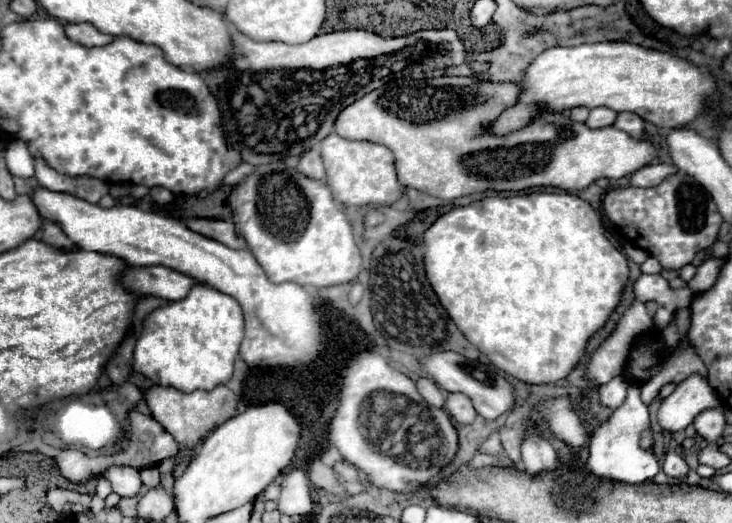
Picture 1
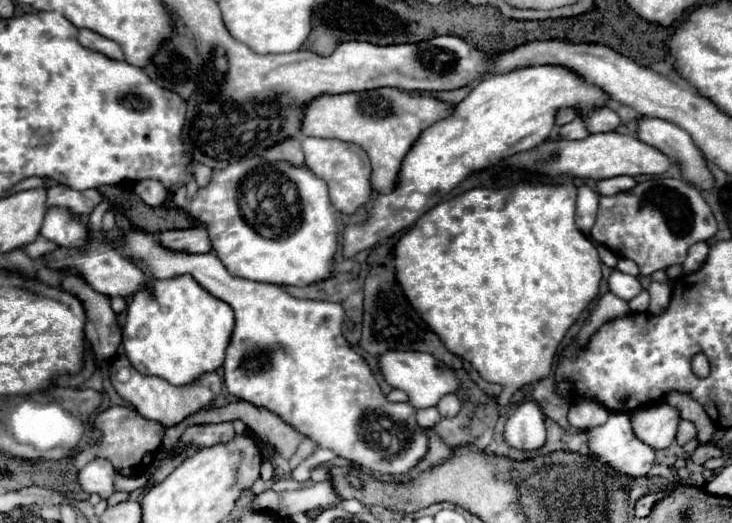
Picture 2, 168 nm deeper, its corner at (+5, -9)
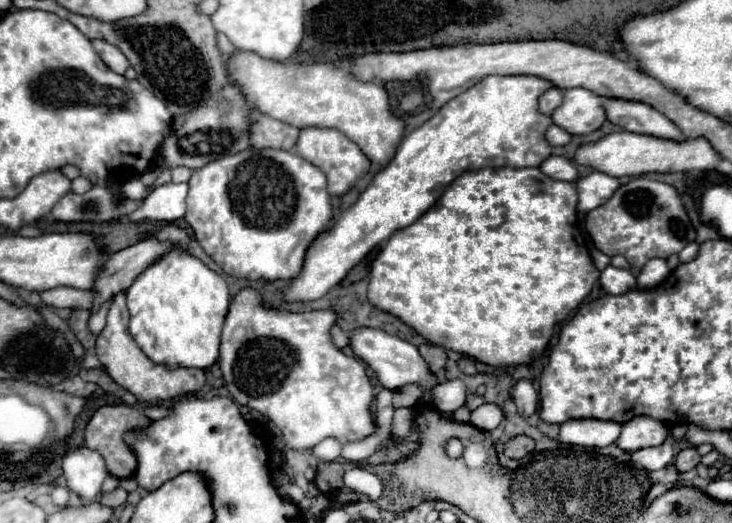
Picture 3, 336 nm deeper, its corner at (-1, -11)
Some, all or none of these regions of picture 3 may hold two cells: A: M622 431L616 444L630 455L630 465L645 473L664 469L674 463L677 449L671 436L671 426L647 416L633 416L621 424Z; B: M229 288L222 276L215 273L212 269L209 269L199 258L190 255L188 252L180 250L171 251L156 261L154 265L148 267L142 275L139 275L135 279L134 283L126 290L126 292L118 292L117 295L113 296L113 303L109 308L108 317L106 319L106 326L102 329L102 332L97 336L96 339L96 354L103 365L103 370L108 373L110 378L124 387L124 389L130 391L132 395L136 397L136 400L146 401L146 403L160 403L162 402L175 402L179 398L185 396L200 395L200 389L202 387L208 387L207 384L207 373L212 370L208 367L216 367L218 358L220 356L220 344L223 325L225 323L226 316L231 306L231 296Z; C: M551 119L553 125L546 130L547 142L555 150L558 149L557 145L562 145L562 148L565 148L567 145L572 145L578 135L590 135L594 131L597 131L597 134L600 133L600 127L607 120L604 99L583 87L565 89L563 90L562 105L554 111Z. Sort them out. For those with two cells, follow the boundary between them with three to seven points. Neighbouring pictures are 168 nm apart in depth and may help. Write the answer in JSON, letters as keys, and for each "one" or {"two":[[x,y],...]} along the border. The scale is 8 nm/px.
{"A":{"two":[[670,436],[658,446],[640,448],[629,454]]},"B":{"two":[[125,292],[128,332],[142,351],[155,363],[169,368],[195,367],[207,371]]},"C":{"two":[[553,124],[557,124],[574,138]]}}

